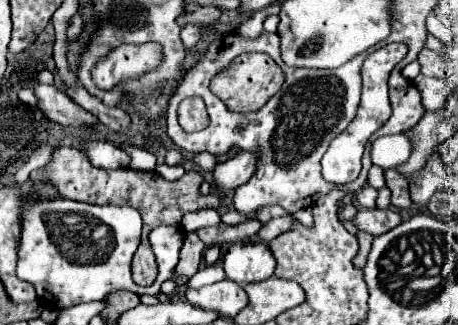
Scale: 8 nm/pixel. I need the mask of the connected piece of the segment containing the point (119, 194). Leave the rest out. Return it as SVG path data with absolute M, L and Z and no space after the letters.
M57 147L53 151L51 161L39 169L33 171L31 177L35 181L51 181L61 197L65 199L75 199L83 203L93 203L93 205L129 205L137 209L143 217L143 227L145 227L145 237L141 239L141 245L132 260L132 275L139 285L151 285L157 277L157 263L155 255L149 245L149 233L155 227L161 225L179 225L183 215L189 211L199 211L199 209L219 209L223 207L223 197L221 195L207 195L201 197L197 195L197 187L203 183L201 171L187 171L181 179L177 181L165 181L159 179L157 173L141 173L133 169L115 169L115 171L105 171L93 167L87 157L83 155L81 149L75 147Z

